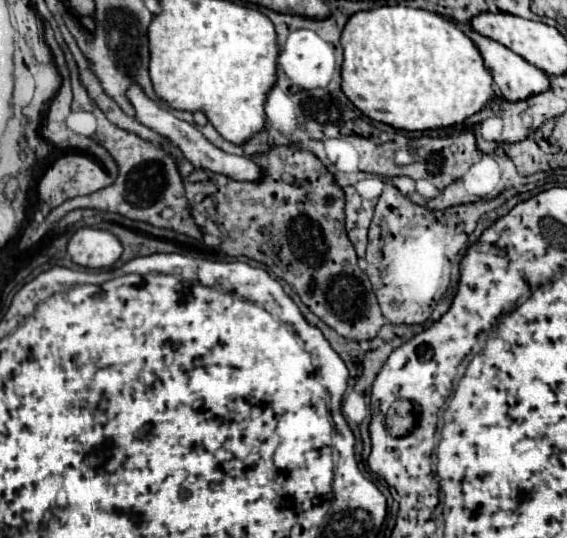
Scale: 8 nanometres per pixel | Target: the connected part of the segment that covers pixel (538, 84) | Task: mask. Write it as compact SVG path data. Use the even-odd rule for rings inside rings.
M467 25L457 27L463 29L481 49L485 65L493 73L495 85L503 99L523 101L549 89L549 77L541 69L529 65L523 57L515 55L503 45L497 45L495 41L489 41L487 37L481 37L475 31L467 31Z

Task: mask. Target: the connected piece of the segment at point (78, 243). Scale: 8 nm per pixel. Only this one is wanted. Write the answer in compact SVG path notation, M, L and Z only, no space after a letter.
M81 227L69 239L67 253L71 255L71 261L81 267L103 269L111 267L121 257L123 245L109 231Z

